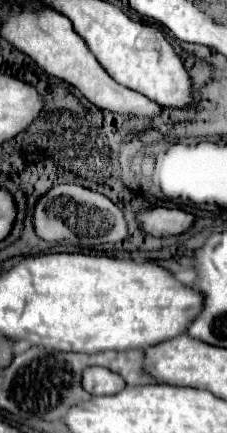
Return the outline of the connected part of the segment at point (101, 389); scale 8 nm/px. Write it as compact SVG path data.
M89 366L83 370L83 390L93 394L93 396L107 396L107 394L115 394L125 386L125 380L101 366Z

